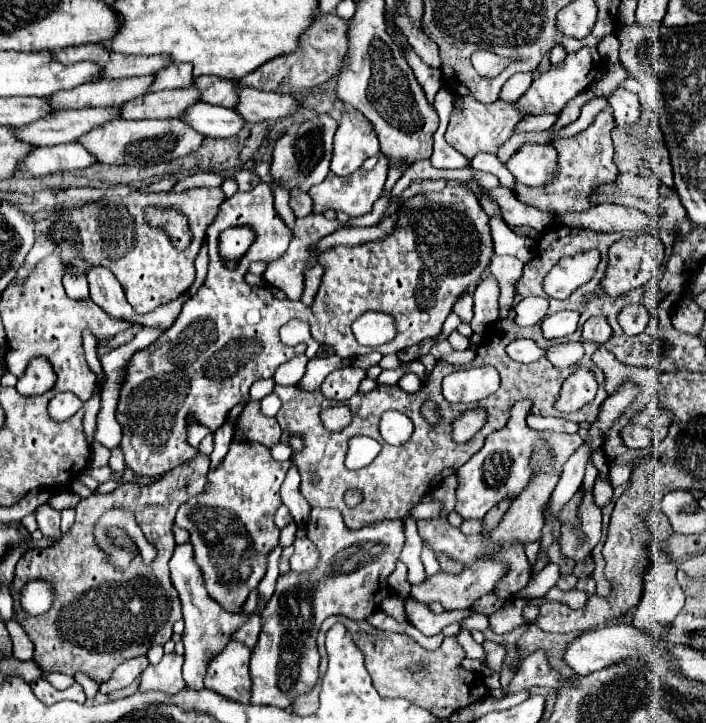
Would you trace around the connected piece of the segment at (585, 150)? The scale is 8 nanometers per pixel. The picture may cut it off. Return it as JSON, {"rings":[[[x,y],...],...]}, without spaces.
{"rings":[[[601,111],[593,123],[567,139],[555,139],[553,147],[557,149],[557,169],[553,173],[553,179],[547,185],[541,187],[525,187],[515,181],[515,197],[531,207],[537,207],[539,211],[561,215],[567,211],[587,211],[589,195],[591,191],[607,181],[613,181],[617,177],[617,167],[613,163],[613,145],[611,145],[611,131],[613,131],[613,113]]]}

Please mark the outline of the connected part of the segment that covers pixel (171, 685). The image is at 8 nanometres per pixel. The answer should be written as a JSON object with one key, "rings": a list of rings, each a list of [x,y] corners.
{"rings":[[[177,653],[165,655],[159,665],[149,665],[147,671],[141,675],[139,691],[147,689],[161,689],[165,693],[181,691],[185,687],[181,667],[183,667],[183,655]]]}

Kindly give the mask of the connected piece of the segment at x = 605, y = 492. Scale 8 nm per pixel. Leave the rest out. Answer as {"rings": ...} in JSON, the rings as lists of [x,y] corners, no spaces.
{"rings":[[[597,477],[595,487],[593,487],[593,497],[595,497],[595,503],[597,503],[599,507],[603,507],[605,503],[609,503],[609,499],[613,497],[613,487],[609,485],[607,479]]]}

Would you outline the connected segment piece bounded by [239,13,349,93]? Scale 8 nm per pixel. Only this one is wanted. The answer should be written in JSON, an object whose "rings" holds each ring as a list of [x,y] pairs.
{"rings":[[[335,13],[317,15],[313,29],[305,33],[305,41],[301,41],[301,49],[293,53],[293,57],[277,57],[277,61],[269,61],[269,65],[261,65],[257,73],[249,73],[239,83],[259,89],[259,91],[277,91],[277,93],[295,93],[303,87],[315,87],[331,79],[345,65],[345,55],[349,51],[349,19],[341,19]]]}

